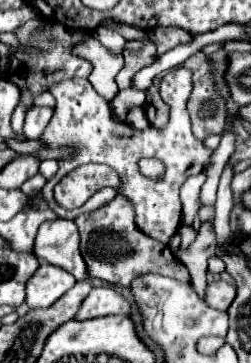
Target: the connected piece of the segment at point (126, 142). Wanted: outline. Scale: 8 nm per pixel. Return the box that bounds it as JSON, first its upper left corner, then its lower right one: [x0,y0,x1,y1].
[40,65,214,245]

